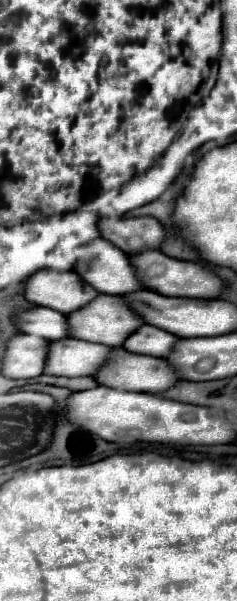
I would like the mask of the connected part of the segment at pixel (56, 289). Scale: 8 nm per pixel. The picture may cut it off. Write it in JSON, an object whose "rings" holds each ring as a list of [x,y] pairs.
{"rings":[[[38,272],[26,282],[26,298],[37,306],[72,314],[98,296],[96,288],[86,284],[76,272]]]}

